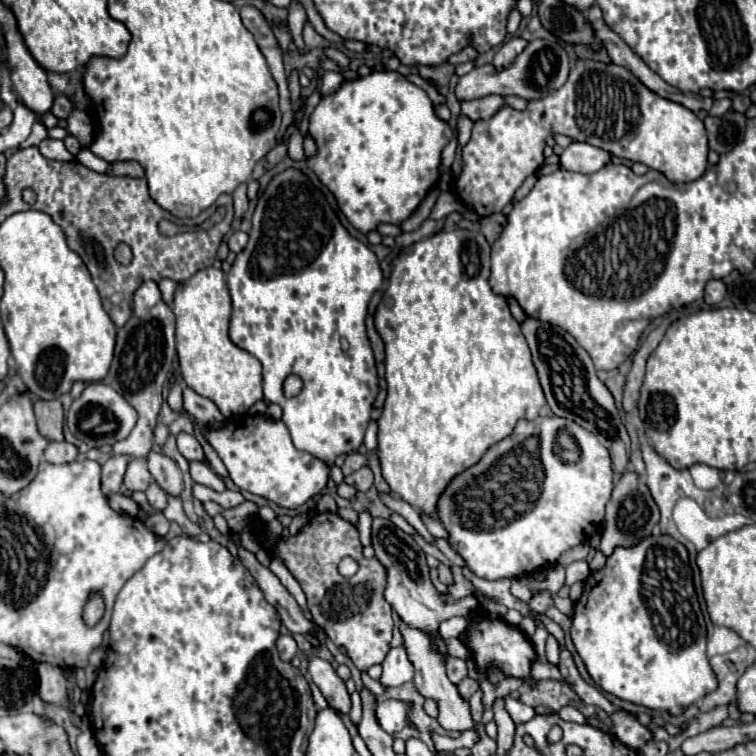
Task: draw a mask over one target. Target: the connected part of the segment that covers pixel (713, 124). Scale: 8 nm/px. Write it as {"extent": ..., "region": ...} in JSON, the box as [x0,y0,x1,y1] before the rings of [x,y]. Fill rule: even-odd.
{"extent":[704,112,746,154],"region":[[[728,112],[720,118],[706,116],[704,118],[706,132],[708,132],[708,146],[718,154],[730,152],[744,136],[746,116],[738,112]]]}

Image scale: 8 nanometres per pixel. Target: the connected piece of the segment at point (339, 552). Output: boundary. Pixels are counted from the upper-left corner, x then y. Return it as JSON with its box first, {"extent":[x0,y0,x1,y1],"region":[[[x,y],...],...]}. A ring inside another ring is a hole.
{"extent":[252,512,392,672],"region":[[[334,512],[316,514],[304,524],[296,536],[274,538],[266,532],[260,516],[252,518],[252,532],[258,544],[270,544],[268,554],[286,564],[290,574],[298,580],[306,594],[308,610],[314,622],[328,634],[328,638],[346,650],[352,664],[366,672],[374,664],[382,664],[390,650],[392,640],[392,608],[384,600],[386,572],[376,558],[364,558],[358,530],[348,520]],[[350,556],[360,564],[360,570],[352,578],[338,574],[338,562]]]}

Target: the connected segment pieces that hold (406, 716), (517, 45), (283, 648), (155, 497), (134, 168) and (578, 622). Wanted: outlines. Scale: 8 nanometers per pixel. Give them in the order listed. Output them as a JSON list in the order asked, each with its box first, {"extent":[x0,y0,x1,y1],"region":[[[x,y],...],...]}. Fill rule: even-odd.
[{"extent":[376,700,410,734],"region":[[[384,700],[376,706],[376,718],[378,724],[388,732],[388,734],[396,734],[400,730],[404,730],[410,722],[410,706],[402,700]]]},{"extent":[494,38,526,70],"region":[[[510,38],[498,52],[496,52],[496,56],[494,56],[494,68],[496,70],[504,70],[504,68],[508,68],[512,62],[514,62],[514,58],[526,48],[526,40],[524,38]]]},{"extent":[276,636,298,662],"region":[[[280,636],[276,640],[276,648],[280,652],[280,658],[286,660],[286,662],[290,662],[296,656],[296,650],[298,650],[298,646],[296,646],[296,642],[294,642],[292,636]]]},{"extent":[146,482,168,510],"region":[[[150,482],[148,490],[146,490],[146,496],[148,496],[148,502],[154,510],[164,510],[166,508],[166,498],[168,494],[156,484],[156,482]]]},{"extent":[108,162,144,178],"region":[[[114,162],[108,166],[110,176],[130,176],[130,178],[144,178],[144,168],[138,162]]]},{"extent":[572,536,718,716],"region":[[[650,536],[650,538],[642,540],[638,546],[634,546],[634,548],[616,548],[614,554],[608,558],[606,566],[602,570],[598,570],[596,574],[590,574],[586,578],[584,594],[574,606],[572,640],[574,640],[574,646],[576,646],[578,654],[582,656],[584,664],[586,664],[586,668],[588,668],[588,672],[590,672],[590,676],[592,676],[592,680],[596,684],[600,684],[606,692],[618,696],[620,700],[626,700],[626,702],[632,702],[632,704],[640,704],[640,706],[650,708],[650,710],[666,710],[672,716],[678,716],[688,706],[692,706],[694,702],[702,700],[708,692],[712,692],[718,686],[718,680],[716,680],[714,670],[712,670],[712,666],[708,662],[708,656],[706,656],[706,624],[704,624],[704,616],[700,612],[700,604],[698,604],[698,598],[696,598],[696,592],[694,592],[694,584],[692,584],[692,568],[690,568],[688,552],[686,552],[686,548],[680,542],[676,542],[670,536],[658,536],[658,538]]]}]

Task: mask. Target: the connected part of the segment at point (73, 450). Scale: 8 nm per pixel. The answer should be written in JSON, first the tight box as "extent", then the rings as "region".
{"extent":[44,442,78,464],"region":[[[48,442],[48,448],[44,450],[44,460],[52,464],[64,464],[76,460],[78,448],[70,442]]]}

